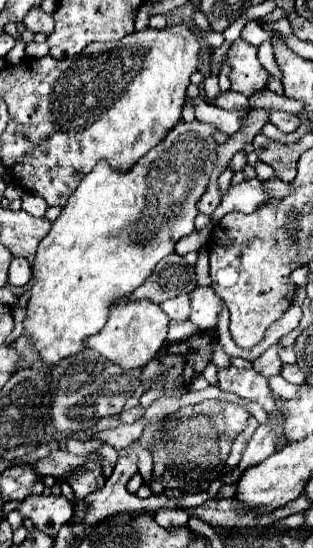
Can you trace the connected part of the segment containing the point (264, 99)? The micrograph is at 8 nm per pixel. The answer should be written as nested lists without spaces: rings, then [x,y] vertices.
[[[261,89],[257,93],[253,93],[253,97],[249,97],[249,105],[255,107],[263,107],[263,109],[281,109],[285,107],[283,103],[287,103],[287,97],[279,97],[275,93],[271,93],[269,89]]]

